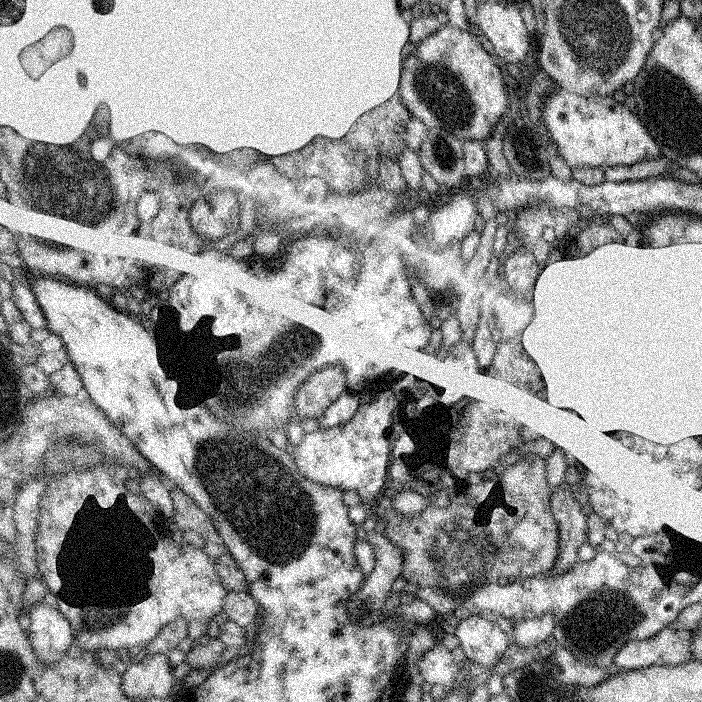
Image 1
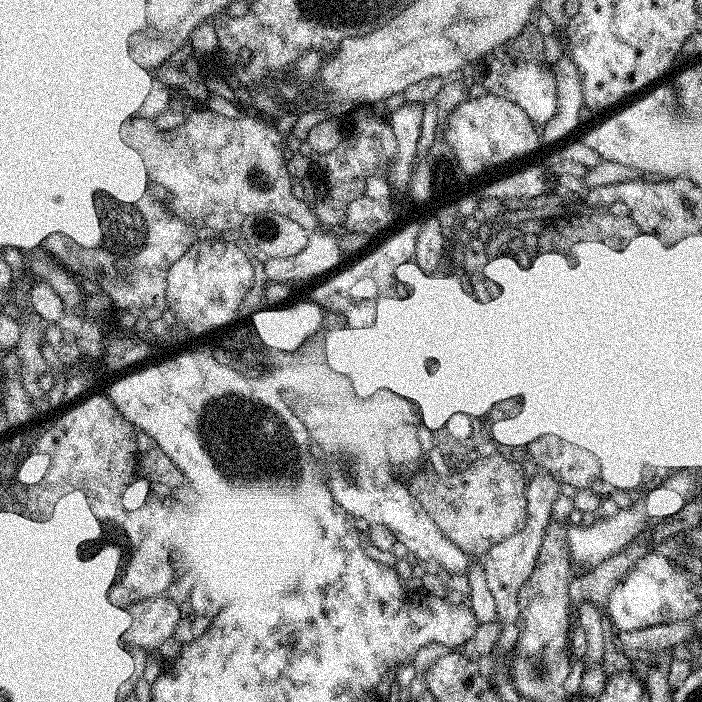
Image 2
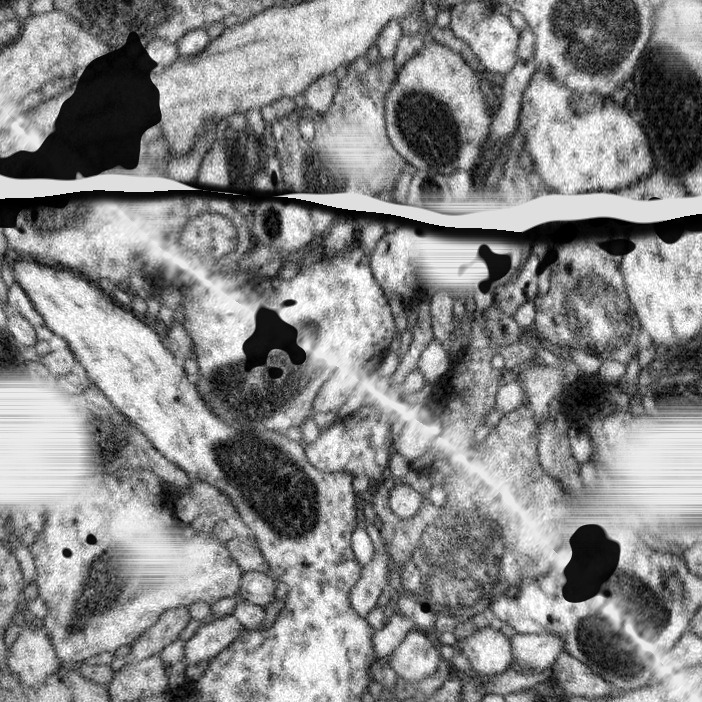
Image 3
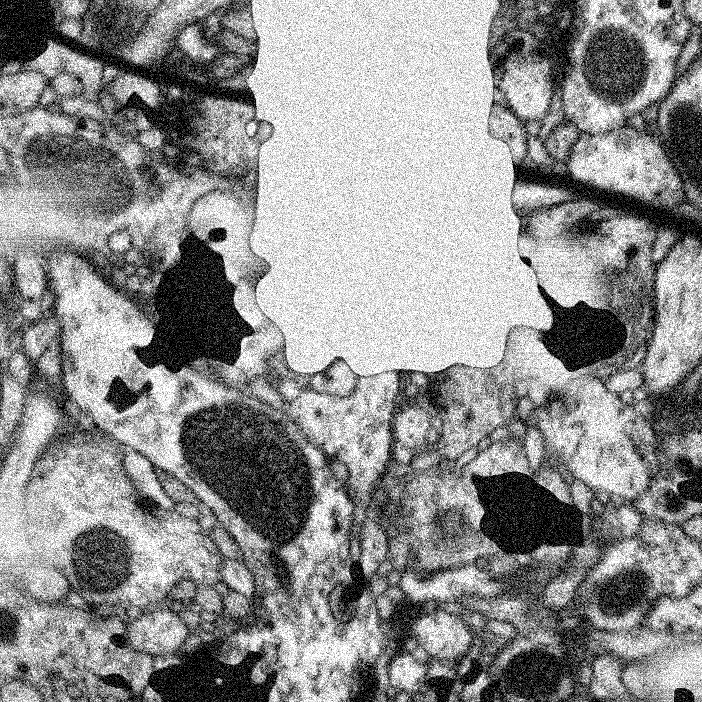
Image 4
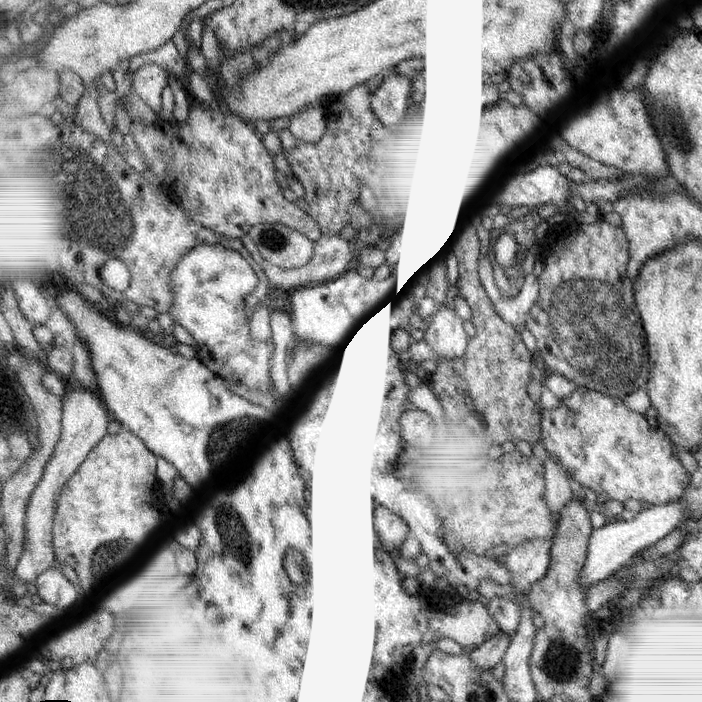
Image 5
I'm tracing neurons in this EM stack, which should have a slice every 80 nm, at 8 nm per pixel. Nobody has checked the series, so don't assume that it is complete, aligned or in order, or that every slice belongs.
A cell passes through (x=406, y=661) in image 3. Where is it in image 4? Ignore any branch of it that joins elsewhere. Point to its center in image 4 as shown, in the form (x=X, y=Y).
(x=403, y=673)

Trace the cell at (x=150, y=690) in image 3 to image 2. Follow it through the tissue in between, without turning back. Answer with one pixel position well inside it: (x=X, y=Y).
(x=149, y=624)

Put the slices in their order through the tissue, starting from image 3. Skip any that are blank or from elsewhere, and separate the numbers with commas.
3, 1, 4, 5, 2

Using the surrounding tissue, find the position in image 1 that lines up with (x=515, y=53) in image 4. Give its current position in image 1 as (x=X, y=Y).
(x=492, y=0)

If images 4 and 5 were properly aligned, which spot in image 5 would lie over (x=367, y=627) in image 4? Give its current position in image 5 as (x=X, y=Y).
(x=386, y=613)

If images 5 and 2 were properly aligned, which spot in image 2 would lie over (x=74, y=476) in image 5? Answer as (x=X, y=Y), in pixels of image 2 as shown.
(x=45, y=447)

